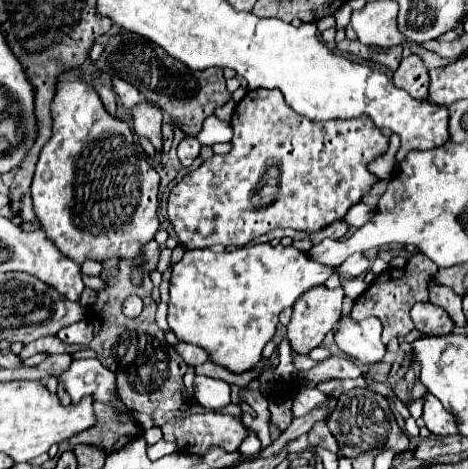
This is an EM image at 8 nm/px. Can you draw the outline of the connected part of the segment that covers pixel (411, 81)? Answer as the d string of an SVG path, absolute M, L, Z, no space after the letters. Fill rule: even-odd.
M408 55L402 59L400 67L394 71L392 81L396 87L408 91L414 99L428 99L428 69L416 55Z

